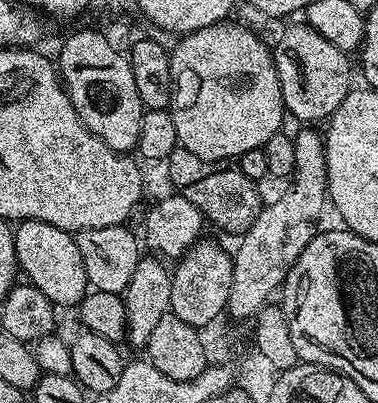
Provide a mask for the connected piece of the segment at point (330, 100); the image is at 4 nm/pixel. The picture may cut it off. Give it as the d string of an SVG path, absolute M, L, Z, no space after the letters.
M308 24L289 26L281 34L277 46L272 47L273 63L279 76L286 111L302 124L321 124L331 117L349 95L349 58L346 51L335 48L331 40L323 40L319 32Z

